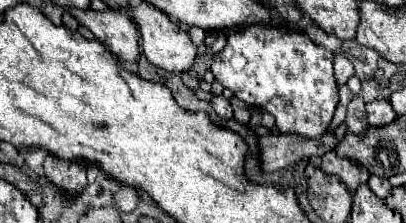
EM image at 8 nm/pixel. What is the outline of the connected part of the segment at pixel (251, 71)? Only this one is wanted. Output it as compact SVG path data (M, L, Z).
M250 25L228 35L226 47L212 57L210 71L246 105L272 113L280 133L320 137L326 133L338 105L332 57L332 51L312 43L302 31Z

